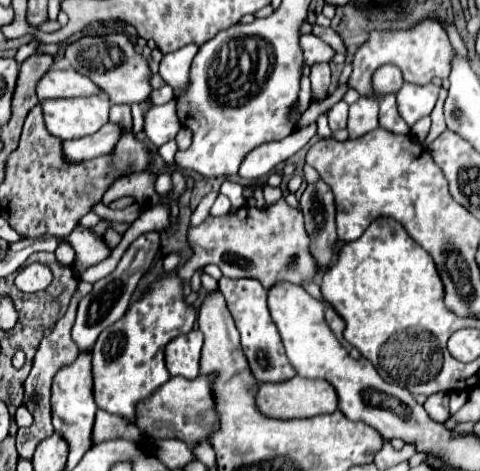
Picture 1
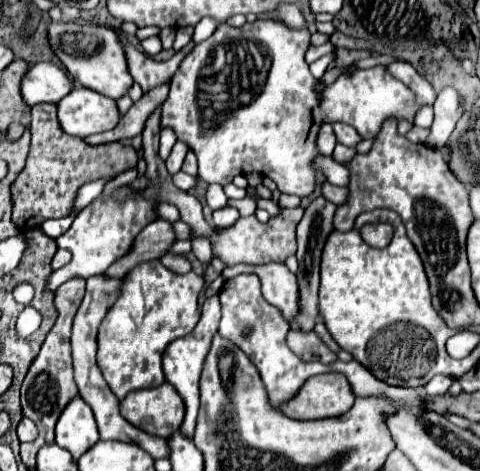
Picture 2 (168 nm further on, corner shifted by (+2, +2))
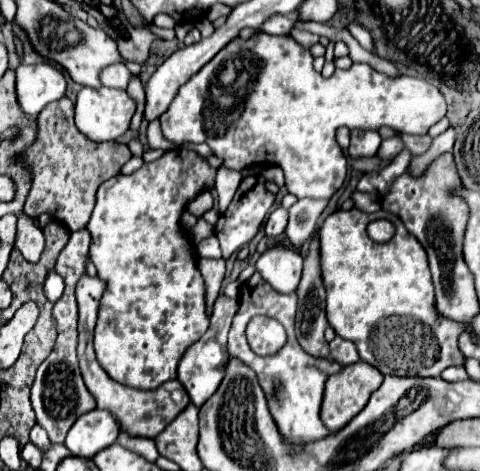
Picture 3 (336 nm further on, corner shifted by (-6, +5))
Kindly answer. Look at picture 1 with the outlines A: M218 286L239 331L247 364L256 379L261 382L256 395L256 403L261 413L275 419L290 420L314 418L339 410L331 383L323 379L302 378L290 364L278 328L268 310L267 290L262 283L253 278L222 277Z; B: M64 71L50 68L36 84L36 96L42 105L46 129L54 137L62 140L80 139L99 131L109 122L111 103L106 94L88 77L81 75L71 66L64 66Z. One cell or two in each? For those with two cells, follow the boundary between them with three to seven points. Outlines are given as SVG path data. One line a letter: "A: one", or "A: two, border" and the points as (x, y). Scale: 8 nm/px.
A: two, border (296, 375), (280, 382), (261, 383)
B: two, border (101, 93), (49, 98), (41, 104)

